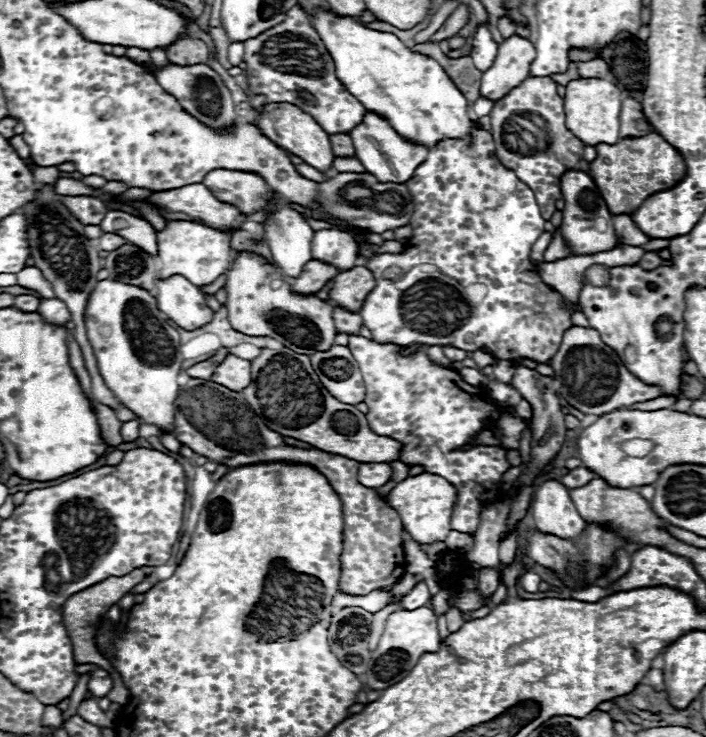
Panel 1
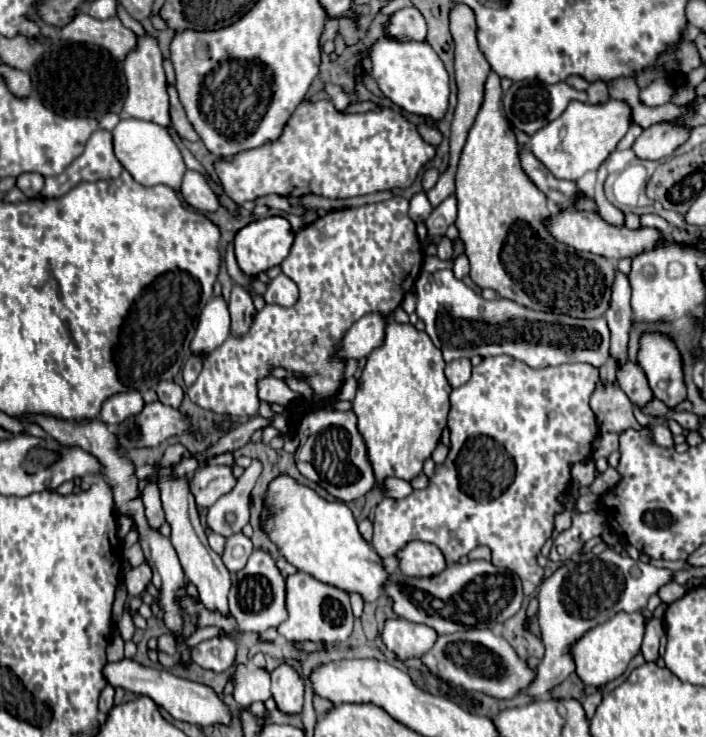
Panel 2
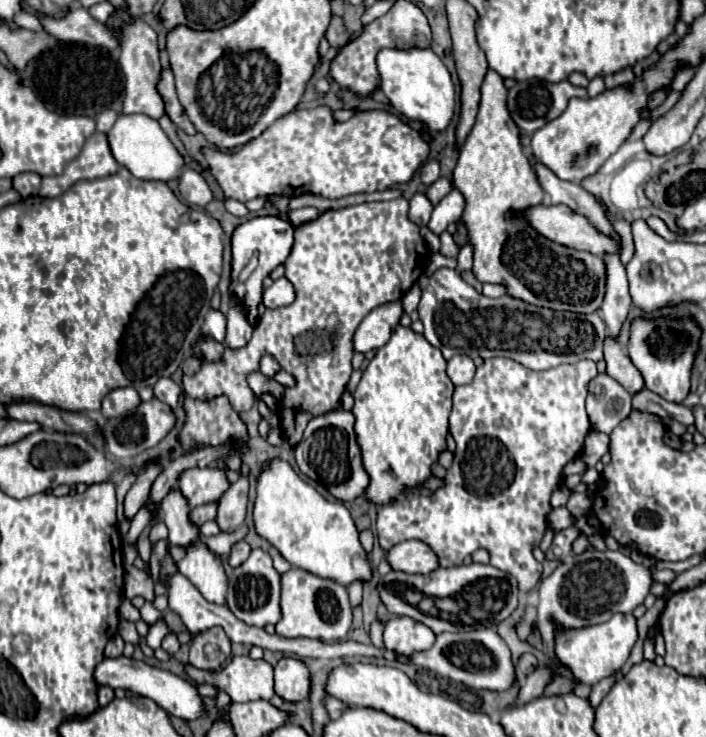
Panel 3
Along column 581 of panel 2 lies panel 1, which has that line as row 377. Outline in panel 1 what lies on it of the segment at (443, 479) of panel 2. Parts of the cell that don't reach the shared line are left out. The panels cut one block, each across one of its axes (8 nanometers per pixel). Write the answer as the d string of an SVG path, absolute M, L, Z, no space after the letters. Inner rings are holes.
M348 336L348 348L352 350L362 376L364 376L364 388L368 390L364 402L368 406L366 418L372 432L380 436L388 436L402 444L400 460L406 466L422 466L424 472L440 474L452 486L456 486L456 506L452 508L452 530L456 532L468 532L476 534L480 526L480 512L492 504L498 502L504 494L500 490L500 480L506 470L510 470L510 462L506 460L506 450L500 446L484 446L476 444L476 436L490 424L498 422L502 416L502 408L496 400L490 398L488 390L484 386L472 386L462 380L462 376L452 370L438 366L430 360L430 356L424 350L418 350L416 354L404 356L404 346L392 344L392 342L376 342L368 340L364 336Z

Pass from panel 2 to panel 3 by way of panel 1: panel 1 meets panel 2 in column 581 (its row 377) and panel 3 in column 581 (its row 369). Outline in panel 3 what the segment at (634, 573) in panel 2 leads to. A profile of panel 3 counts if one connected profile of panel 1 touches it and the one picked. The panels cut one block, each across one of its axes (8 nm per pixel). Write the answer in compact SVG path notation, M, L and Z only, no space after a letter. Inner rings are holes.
M592 548L574 556L570 562L562 562L548 578L540 584L538 600L538 630L546 644L546 656L556 662L552 652L552 640L556 634L554 624L562 628L582 628L600 624L612 618L616 612L632 612L638 604L644 602L650 592L652 576L646 566L636 564L630 556L622 552L596 552Z

